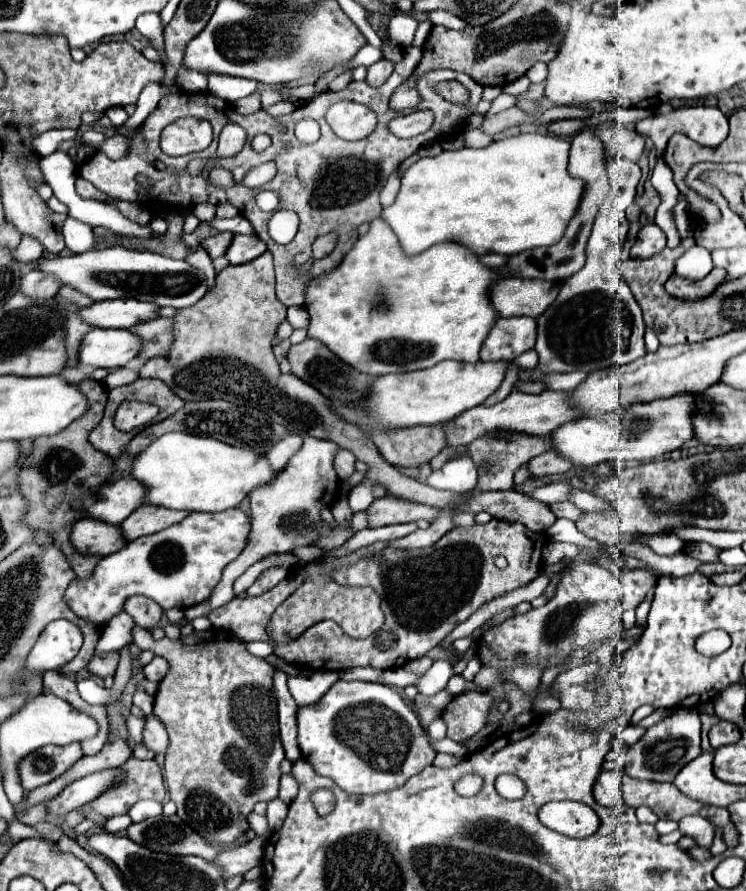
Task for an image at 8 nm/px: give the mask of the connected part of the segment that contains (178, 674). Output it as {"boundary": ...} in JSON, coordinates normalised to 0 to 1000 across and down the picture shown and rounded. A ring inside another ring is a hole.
{"boundary":[[[180,705],[180,716],[177,721],[188,727],[188,730],[204,730],[209,736],[223,738],[223,743],[228,745],[225,756],[220,759],[220,763],[212,770],[212,779],[206,781],[206,801],[209,806],[214,806],[214,810],[223,815],[223,822],[228,826],[228,837],[223,844],[223,860],[220,860],[220,871],[223,871],[223,884],[228,891],[228,898],[236,902],[239,907],[239,916],[252,923],[252,927],[257,927],[257,932],[263,932],[263,936],[268,936],[271,941],[279,941],[279,945],[284,947],[295,947],[295,949],[308,949],[316,945],[316,941],[327,938],[332,932],[332,914],[338,911],[340,902],[349,898],[367,898],[370,896],[370,887],[373,887],[373,875],[375,875],[375,855],[381,853],[381,840],[375,833],[375,824],[373,824],[373,799],[370,799],[370,783],[367,783],[367,772],[365,772],[365,754],[367,747],[354,743],[351,738],[343,738],[338,734],[332,734],[332,730],[327,727],[327,721],[314,716],[311,712],[300,709],[300,707],[290,707],[282,705],[276,709],[260,709],[255,714],[241,714],[239,718],[206,718],[204,712],[198,707],[190,705]]]}

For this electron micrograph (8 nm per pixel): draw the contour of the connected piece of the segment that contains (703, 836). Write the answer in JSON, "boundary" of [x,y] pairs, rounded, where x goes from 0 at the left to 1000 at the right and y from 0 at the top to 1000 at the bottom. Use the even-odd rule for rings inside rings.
{"boundary":[[[921,916],[910,921],[910,932],[920,938],[928,938],[936,949],[949,954],[956,946],[958,927],[937,916]]]}

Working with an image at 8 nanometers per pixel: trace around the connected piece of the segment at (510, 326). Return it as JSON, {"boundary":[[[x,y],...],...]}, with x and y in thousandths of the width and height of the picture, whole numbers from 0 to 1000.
{"boundary":[[[708,355],[697,357],[668,357],[654,373],[646,391],[646,406],[689,404],[700,395],[716,391],[718,384],[718,359]]]}

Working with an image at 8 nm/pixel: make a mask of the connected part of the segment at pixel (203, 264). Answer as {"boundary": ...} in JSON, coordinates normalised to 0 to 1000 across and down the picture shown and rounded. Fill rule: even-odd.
{"boundary":[[[268,276],[255,278],[255,285],[252,285],[247,292],[249,292],[252,296],[257,296],[260,301],[268,301],[268,303],[279,310],[279,321],[282,321],[282,323],[287,321],[290,308],[287,308],[287,301],[284,301],[284,292],[279,290],[279,285],[276,285],[273,278],[268,278]]]}

